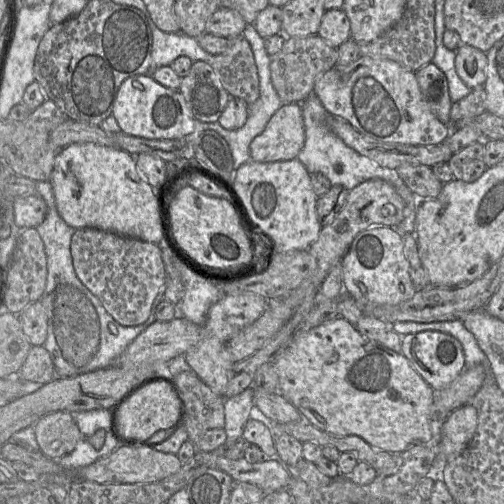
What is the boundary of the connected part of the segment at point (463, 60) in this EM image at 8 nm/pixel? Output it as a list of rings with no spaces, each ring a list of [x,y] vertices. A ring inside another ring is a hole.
[[[460,44],[455,52],[455,68],[462,81],[470,89],[483,86],[487,78],[486,52],[466,44]]]

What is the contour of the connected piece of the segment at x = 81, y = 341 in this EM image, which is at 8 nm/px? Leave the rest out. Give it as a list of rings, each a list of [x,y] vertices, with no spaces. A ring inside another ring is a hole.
[[[37,181],[35,190],[48,207],[45,219],[36,227],[44,243],[48,270],[46,288],[38,300],[44,306],[48,320],[47,338],[42,346],[50,353],[58,378],[108,368],[140,333],[157,321],[157,306],[151,309],[148,319],[142,324],[119,324],[76,275],[71,255],[71,240],[76,229],[59,215],[50,181]]]

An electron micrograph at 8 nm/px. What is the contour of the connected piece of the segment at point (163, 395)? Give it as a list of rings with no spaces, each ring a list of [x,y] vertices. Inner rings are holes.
[[[166,382],[146,384],[133,391],[111,412],[112,435],[119,439],[147,440],[159,430],[175,427],[181,423],[182,402],[171,385]]]

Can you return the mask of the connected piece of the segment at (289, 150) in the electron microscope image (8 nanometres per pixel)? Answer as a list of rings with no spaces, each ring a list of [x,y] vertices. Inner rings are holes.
[[[282,104],[264,131],[250,143],[250,158],[262,163],[292,160],[297,158],[304,142],[301,104]]]

